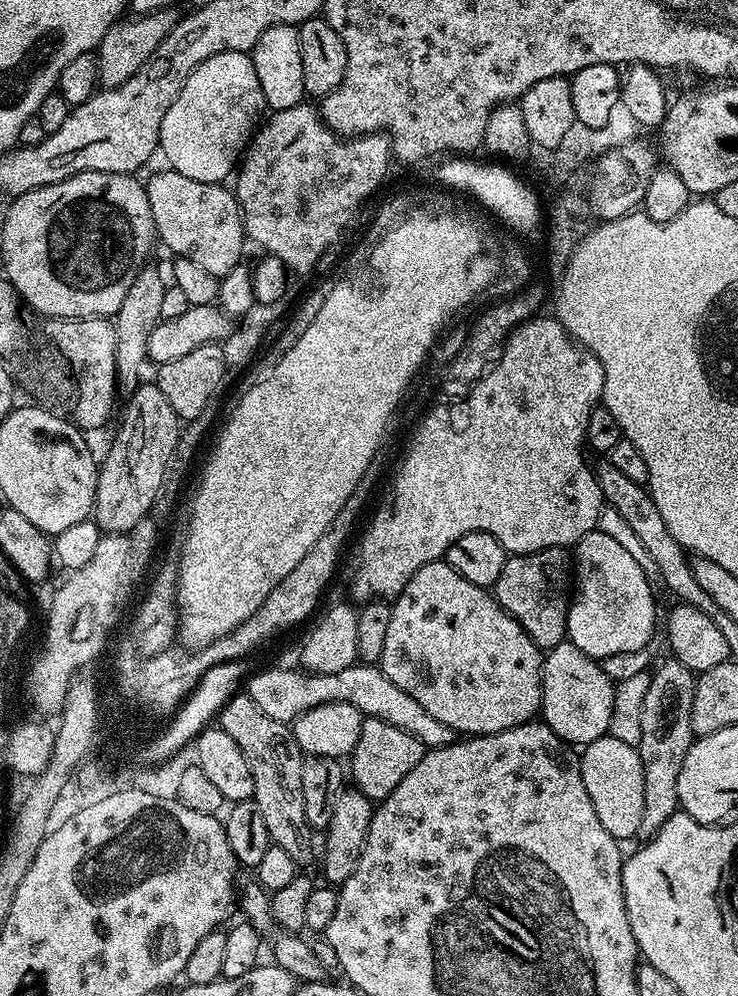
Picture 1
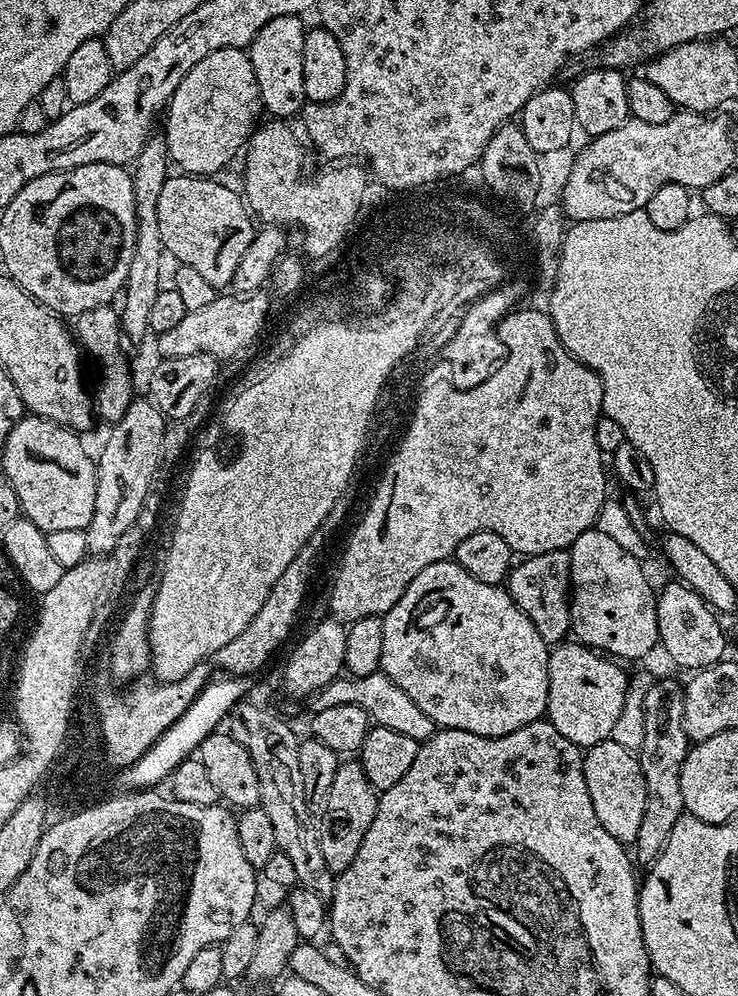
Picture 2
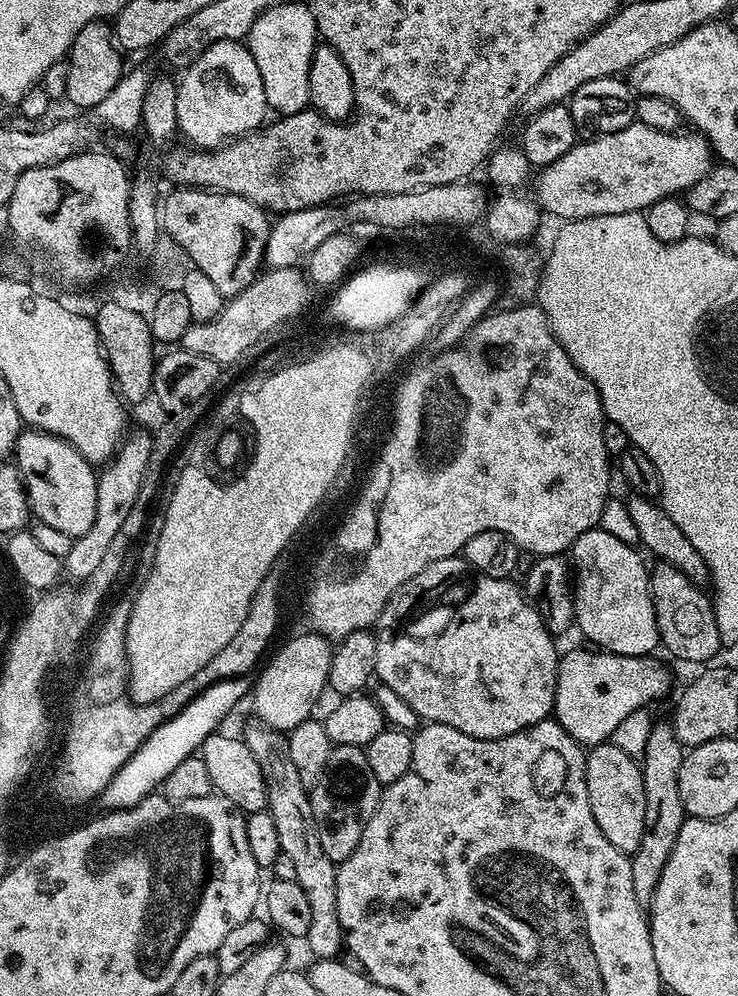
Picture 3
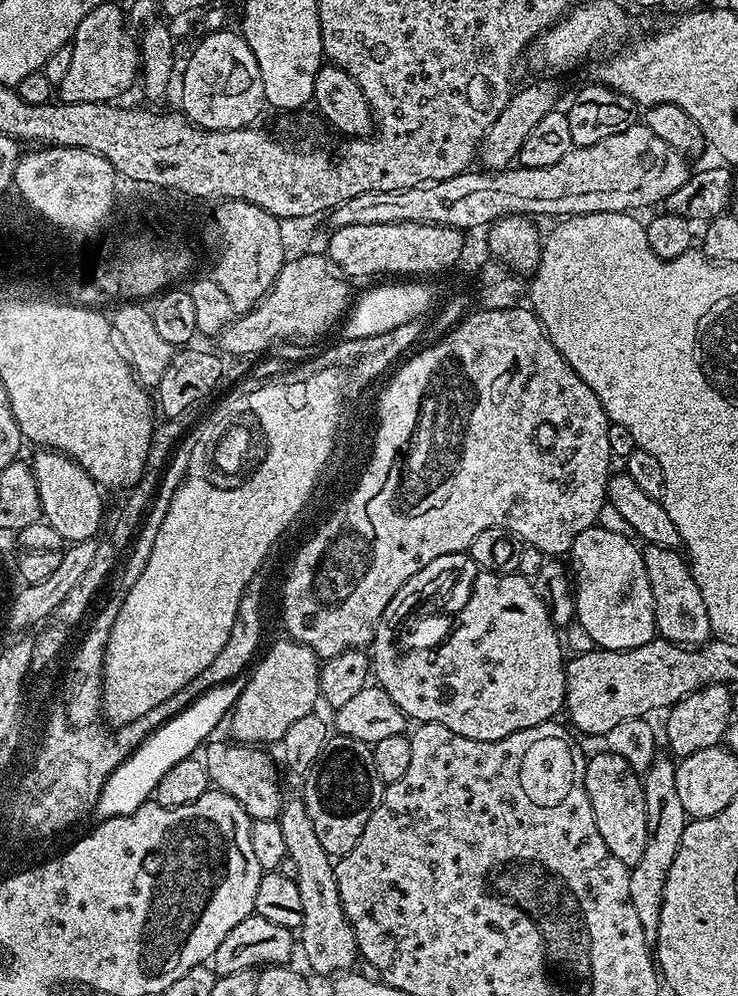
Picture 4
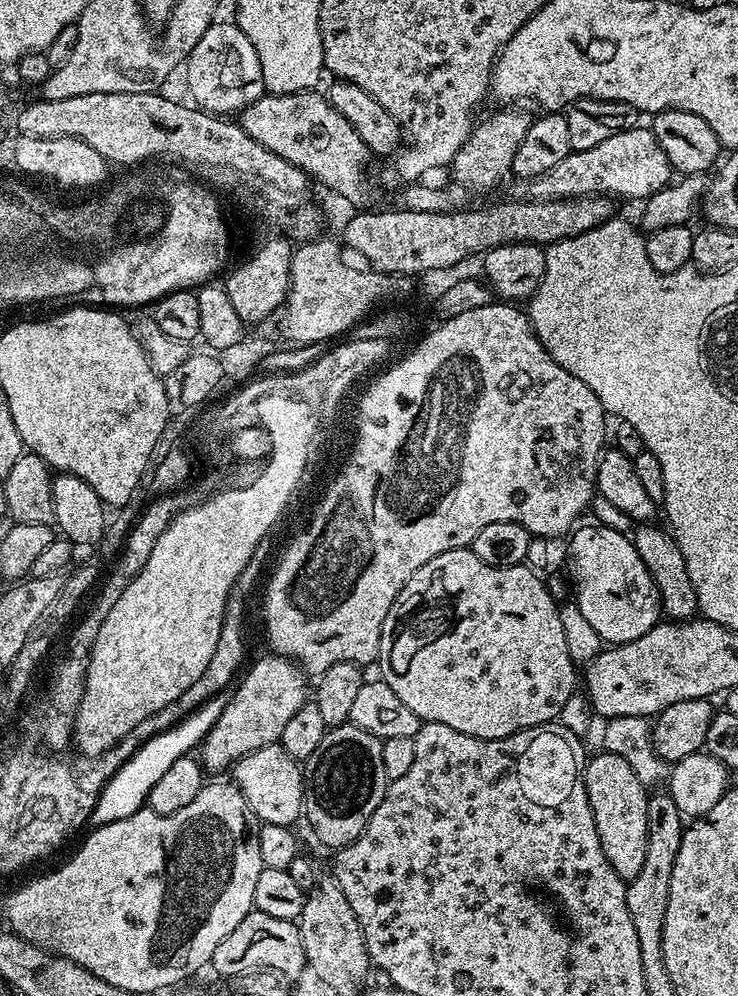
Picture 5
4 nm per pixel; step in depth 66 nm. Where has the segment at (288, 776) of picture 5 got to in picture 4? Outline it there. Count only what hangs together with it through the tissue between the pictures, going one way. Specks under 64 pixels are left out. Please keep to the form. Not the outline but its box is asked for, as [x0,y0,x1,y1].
[202,739,286,820]

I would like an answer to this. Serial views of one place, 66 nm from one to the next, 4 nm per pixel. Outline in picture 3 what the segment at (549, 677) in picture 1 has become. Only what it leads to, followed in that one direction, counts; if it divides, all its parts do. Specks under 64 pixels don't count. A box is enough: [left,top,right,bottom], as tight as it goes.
[554,647,672,746]

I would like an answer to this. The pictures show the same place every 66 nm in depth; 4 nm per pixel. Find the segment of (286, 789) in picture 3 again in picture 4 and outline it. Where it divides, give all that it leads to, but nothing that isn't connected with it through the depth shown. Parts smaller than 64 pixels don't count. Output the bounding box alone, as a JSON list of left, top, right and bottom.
[278,799,358,977]

